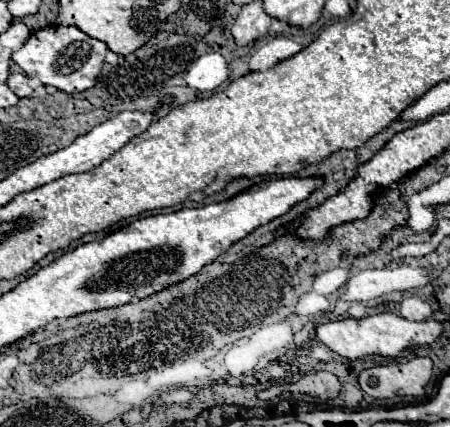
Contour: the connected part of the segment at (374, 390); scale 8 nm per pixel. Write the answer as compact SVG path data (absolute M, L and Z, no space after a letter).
M413 358L409 362L365 368L359 374L359 386L371 398L421 398L431 378L431 366L431 358Z

